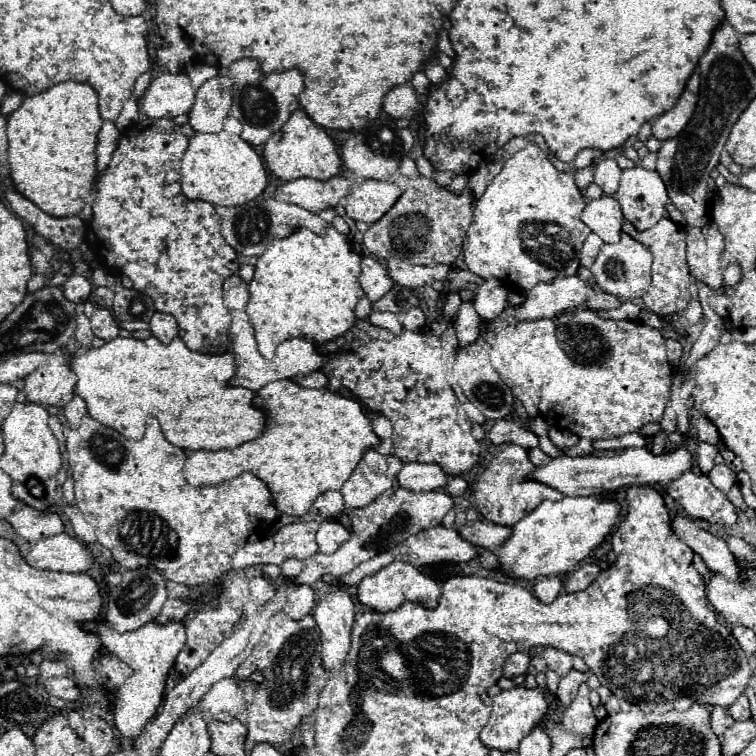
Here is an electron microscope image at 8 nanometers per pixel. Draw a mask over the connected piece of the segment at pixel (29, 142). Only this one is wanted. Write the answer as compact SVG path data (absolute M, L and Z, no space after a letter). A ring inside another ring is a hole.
M60 82L36 96L24 98L20 108L8 116L8 176L12 176L12 186L16 192L32 200L42 212L50 216L74 216L80 214L86 204L90 204L90 194L94 192L96 178L96 136L102 126L98 114L98 94L90 84L84 82Z

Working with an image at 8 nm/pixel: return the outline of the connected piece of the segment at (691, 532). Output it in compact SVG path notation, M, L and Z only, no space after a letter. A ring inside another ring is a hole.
M674 516L670 526L672 526L672 532L678 534L692 548L692 552L702 556L702 560L706 562L706 566L712 572L722 574L728 580L738 580L740 566L736 564L734 556L730 554L726 540L712 536L710 532L702 530L696 522L684 516Z

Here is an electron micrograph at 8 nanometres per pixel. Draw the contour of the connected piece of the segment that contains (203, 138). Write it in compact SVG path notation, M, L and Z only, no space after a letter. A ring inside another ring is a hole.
M228 116L220 134L194 134L190 138L190 146L184 152L182 168L180 168L180 184L182 194L190 200L206 200L214 206L238 206L258 198L266 184L268 172L262 158L256 150L240 140L242 124Z

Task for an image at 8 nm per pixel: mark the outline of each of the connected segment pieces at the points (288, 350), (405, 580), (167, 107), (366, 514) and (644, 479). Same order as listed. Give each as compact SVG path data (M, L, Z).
M232 312L232 344L228 346L228 350L236 356L236 378L230 380L230 384L234 386L244 386L252 392L258 392L262 386L266 386L268 382L274 380L282 380L282 378L294 378L294 376L302 376L308 374L316 368L320 368L328 356L316 350L316 344L308 338L288 338L282 344L278 344L276 348L276 356L272 360L264 358L258 350L256 350L256 340L254 340L254 332L250 322L246 320L246 312Z
M394 560L392 564L388 564L380 572L376 572L374 576L366 576L358 584L358 600L364 606L378 610L378 612L396 610L404 602L416 602L416 604L426 604L428 608L436 608L436 600L440 600L440 588L442 586L434 578L422 574L416 566Z
M186 72L158 74L142 100L142 112L148 118L174 120L176 116L190 112L194 92L196 90L192 88Z
M406 488L388 490L372 504L358 508L358 510L344 512L342 518L346 518L346 522L350 526L350 540L346 540L334 554L318 552L312 560L309 560L310 563L306 565L304 571L293 578L293 583L312 586L326 574L332 576L334 580L338 580L344 574L348 574L352 568L356 568L358 564L374 558L376 554L396 548L408 536L420 534L428 528L438 526L450 508L452 508L452 496L442 490L436 490L436 492L434 490L432 492L414 492L414 490L406 490Z
M628 448L614 456L580 456L580 458L568 458L558 456L548 460L544 466L538 466L530 472L532 480L544 482L564 496L605 496L618 488L630 485L660 484L665 488L670 486L680 474L691 469L694 463L694 454L684 448L676 448L662 454L652 454L650 448Z

